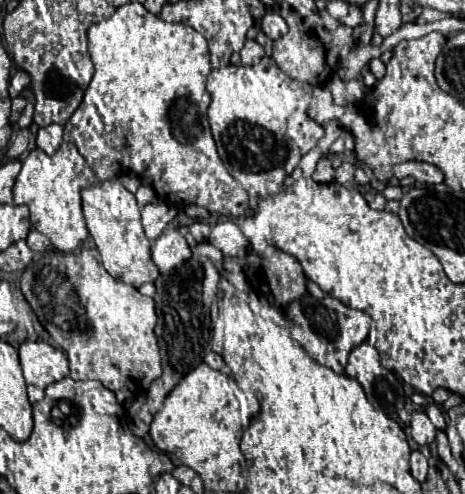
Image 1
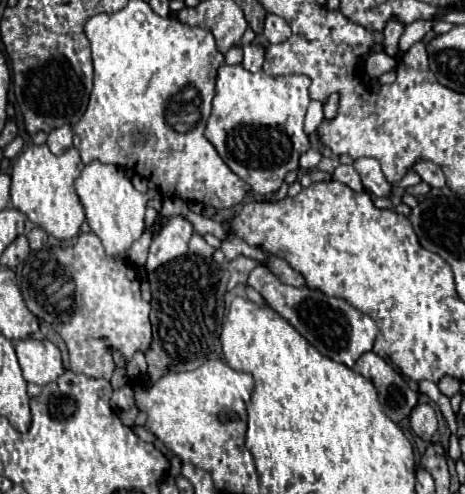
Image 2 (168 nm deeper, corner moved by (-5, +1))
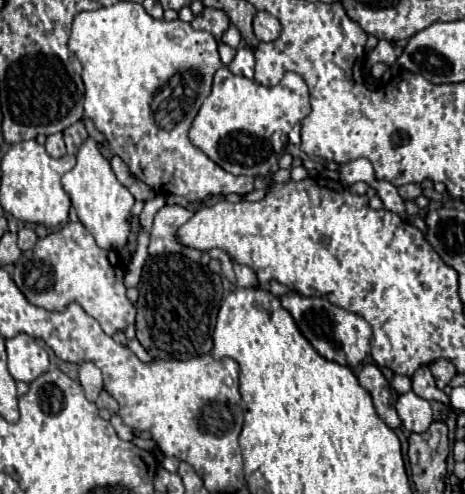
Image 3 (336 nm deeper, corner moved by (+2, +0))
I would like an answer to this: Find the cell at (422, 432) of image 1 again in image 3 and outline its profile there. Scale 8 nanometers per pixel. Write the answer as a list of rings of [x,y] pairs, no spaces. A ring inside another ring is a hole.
[[[414,391],[398,395],[396,411],[398,411],[398,417],[402,419],[404,427],[414,433],[424,433],[430,427],[430,423],[434,421],[430,403],[422,397],[418,397]]]

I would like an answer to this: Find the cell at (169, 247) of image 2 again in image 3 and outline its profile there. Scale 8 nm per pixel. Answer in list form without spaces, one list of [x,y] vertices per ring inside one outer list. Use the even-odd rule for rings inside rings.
[[[164,205],[156,217],[150,231],[150,255],[162,255],[162,253],[176,253],[176,241],[174,233],[180,225],[184,225],[192,217],[192,211],[180,207],[180,205]]]

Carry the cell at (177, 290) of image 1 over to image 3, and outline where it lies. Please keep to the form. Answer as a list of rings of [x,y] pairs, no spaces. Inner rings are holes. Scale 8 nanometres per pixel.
[[[182,253],[148,257],[138,285],[136,337],[154,359],[192,359],[212,351],[212,331],[222,301],[220,275]]]

